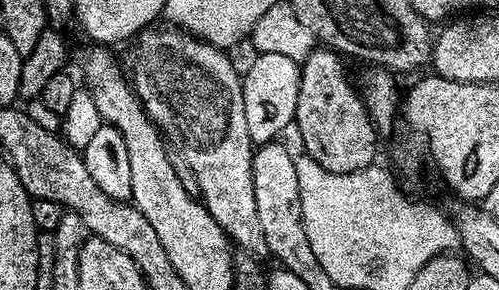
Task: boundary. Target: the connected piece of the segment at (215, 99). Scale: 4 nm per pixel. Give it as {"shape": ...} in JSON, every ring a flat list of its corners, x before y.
{"shape":[[154,24,136,35,137,63,131,70,135,92,150,118,157,123,164,137,183,152,191,172,199,180,199,198,211,216,225,230,232,243,240,246,257,260,270,257,266,232,259,224,259,208,255,204,253,155,255,144,247,132,247,115,243,108,242,75,237,74,226,51,172,24]]}

